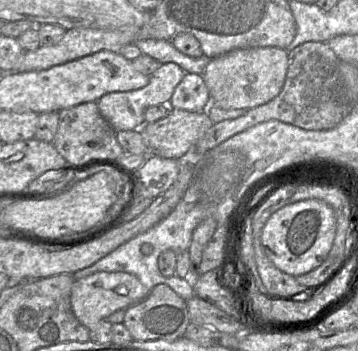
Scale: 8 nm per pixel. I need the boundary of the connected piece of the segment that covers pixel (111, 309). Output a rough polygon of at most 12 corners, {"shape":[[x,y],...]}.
{"shape":[[127,272],[74,280],[71,309],[88,330],[149,293]]}

